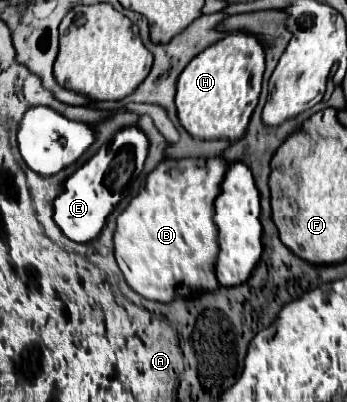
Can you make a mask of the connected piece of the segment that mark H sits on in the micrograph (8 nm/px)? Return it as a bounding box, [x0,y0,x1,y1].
[175,32,263,140]

